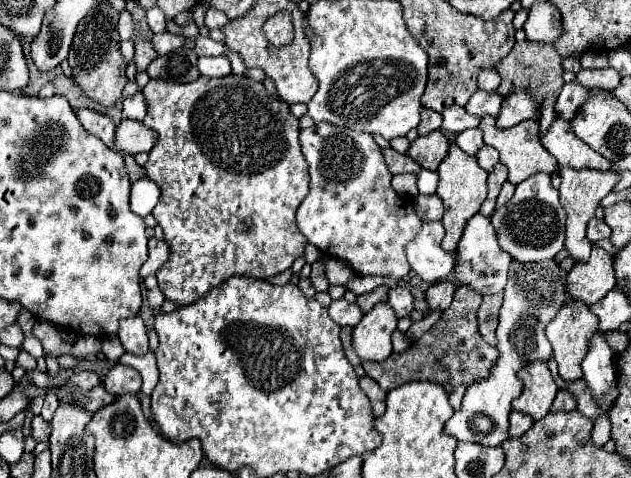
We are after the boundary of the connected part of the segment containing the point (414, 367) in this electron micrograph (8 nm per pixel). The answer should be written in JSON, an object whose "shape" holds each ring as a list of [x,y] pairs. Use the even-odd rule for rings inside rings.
{"shape":[[[457,288],[455,298],[451,302],[451,308],[441,314],[437,324],[423,334],[423,338],[415,344],[405,354],[391,354],[383,362],[363,362],[363,368],[369,378],[373,378],[383,390],[393,390],[401,384],[407,384],[411,380],[429,380],[435,384],[445,386],[445,392],[449,394],[453,410],[461,408],[461,400],[465,396],[465,390],[479,382],[489,378],[491,366],[495,366],[499,358],[499,350],[489,346],[477,330],[477,308],[481,304],[481,296]]]}

